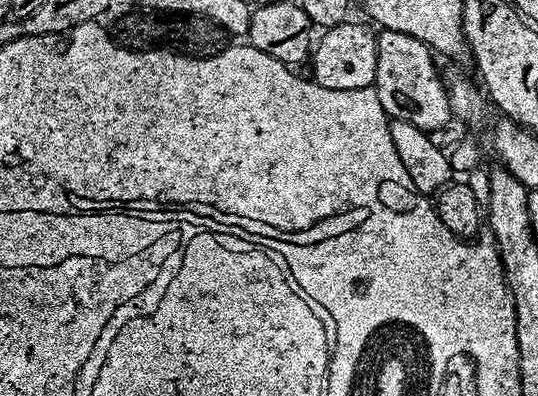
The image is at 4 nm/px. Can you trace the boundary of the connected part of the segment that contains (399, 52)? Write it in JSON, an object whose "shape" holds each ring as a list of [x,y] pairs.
{"shape":[[[381,30],[376,36],[376,53],[374,93],[380,102],[381,112],[389,120],[408,121],[410,125],[429,133],[437,133],[448,122],[453,122],[452,106],[445,84],[440,84],[432,48],[418,41],[418,37]]]}

